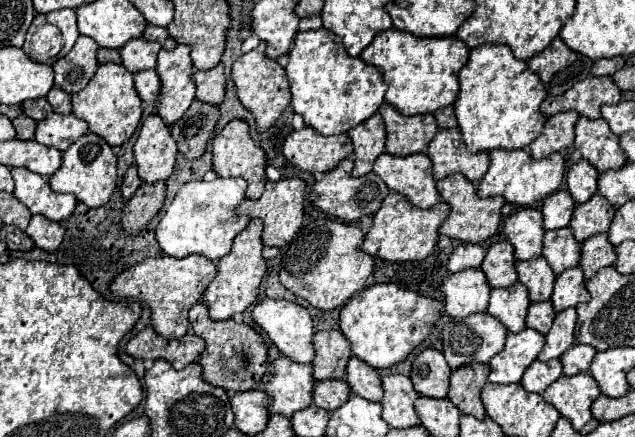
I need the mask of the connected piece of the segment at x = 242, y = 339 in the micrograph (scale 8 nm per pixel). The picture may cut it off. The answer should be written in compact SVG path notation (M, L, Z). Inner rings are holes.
M198 302L192 306L188 312L188 322L192 326L192 332L198 334L206 342L206 350L200 354L200 366L204 380L212 386L220 386L226 392L244 392L258 388L264 370L268 370L268 360L266 360L266 344L264 340L246 324L236 324L234 320L220 320L214 322L208 318L208 308ZM230 344L230 358L224 362L224 348Z

